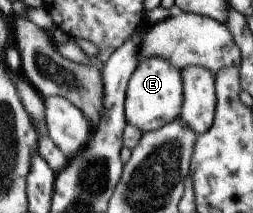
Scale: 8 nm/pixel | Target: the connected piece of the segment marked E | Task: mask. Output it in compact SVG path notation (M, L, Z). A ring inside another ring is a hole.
M160 58L143 59L136 64L127 81L123 103L126 123L137 127L142 134L158 129L179 115L182 100L179 69Z

